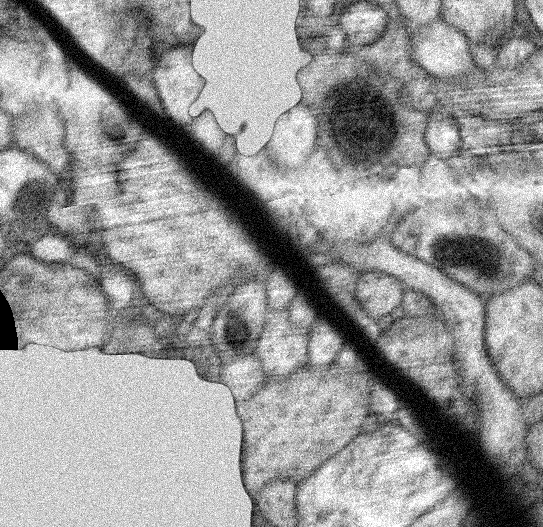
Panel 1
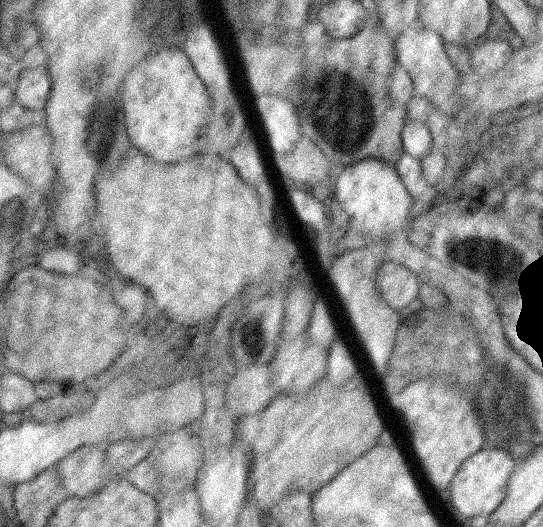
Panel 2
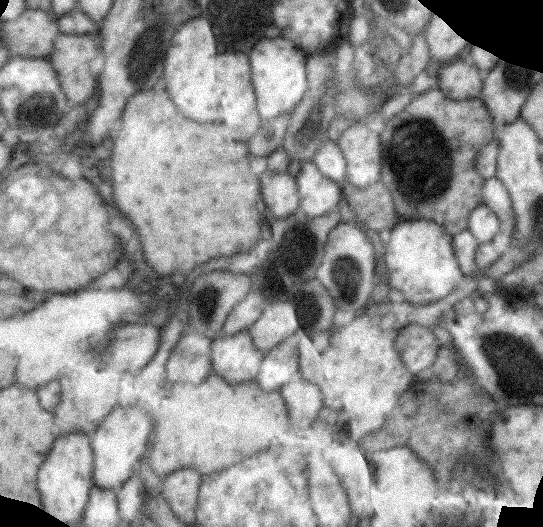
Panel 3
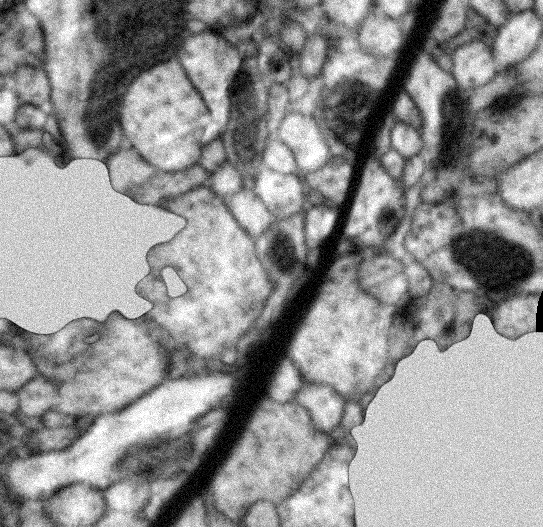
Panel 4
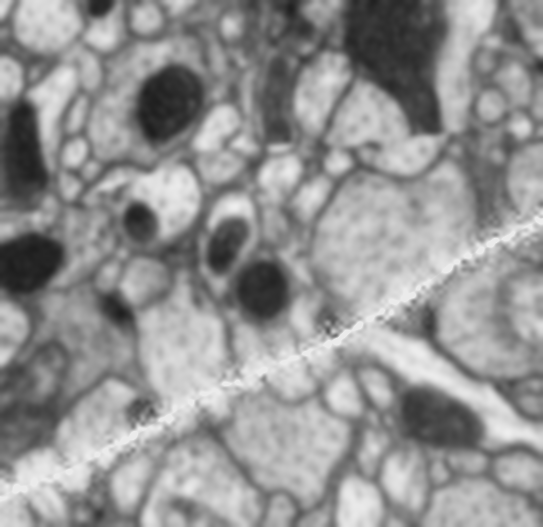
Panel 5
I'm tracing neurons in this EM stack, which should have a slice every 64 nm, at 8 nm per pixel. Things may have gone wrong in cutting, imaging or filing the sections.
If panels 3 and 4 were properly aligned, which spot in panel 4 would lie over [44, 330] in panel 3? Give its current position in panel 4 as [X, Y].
[105, 447]

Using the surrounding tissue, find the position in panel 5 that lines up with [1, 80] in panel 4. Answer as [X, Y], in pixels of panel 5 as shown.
[523, 100]

